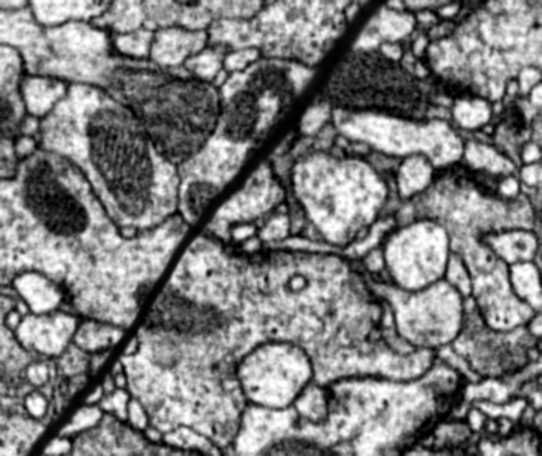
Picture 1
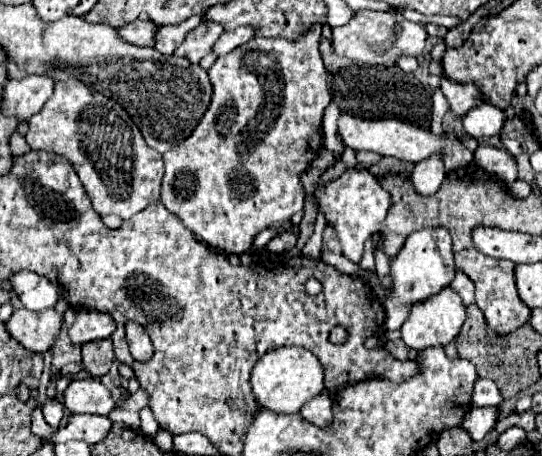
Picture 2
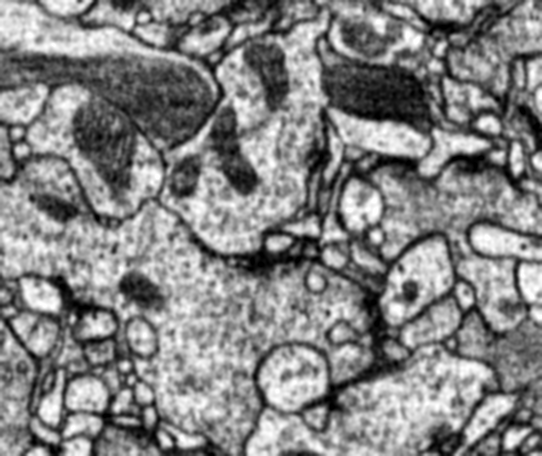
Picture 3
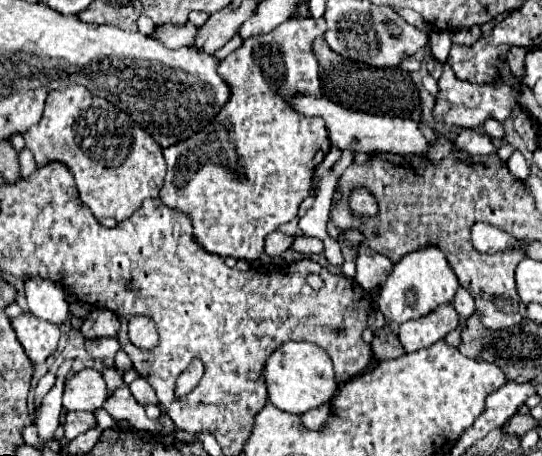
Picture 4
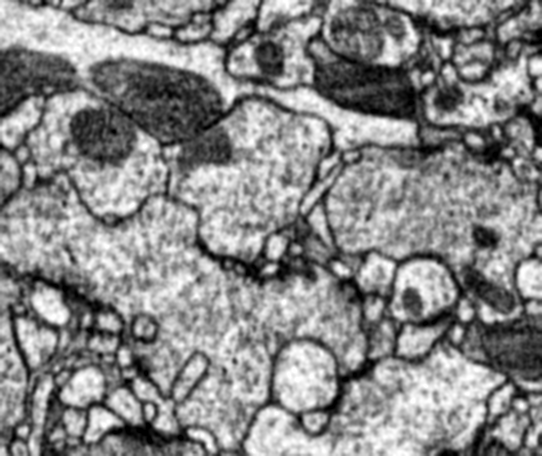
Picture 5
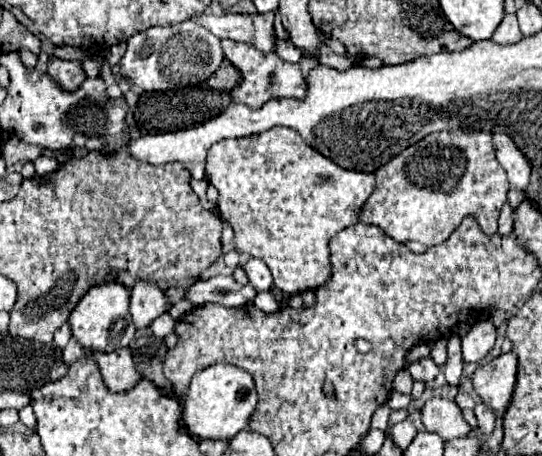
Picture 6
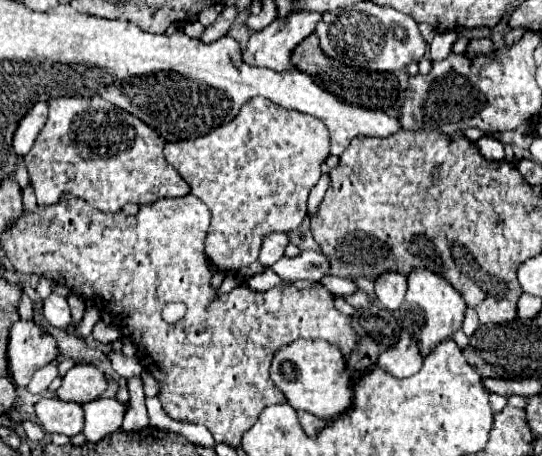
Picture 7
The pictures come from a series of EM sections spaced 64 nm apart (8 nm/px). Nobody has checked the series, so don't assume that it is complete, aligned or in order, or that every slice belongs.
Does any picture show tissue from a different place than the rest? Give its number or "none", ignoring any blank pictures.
none

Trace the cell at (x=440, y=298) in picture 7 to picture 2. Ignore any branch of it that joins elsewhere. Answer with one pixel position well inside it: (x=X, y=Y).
(x=425, y=264)

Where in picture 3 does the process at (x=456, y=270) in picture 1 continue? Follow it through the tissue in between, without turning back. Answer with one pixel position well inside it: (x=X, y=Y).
(x=465, y=295)

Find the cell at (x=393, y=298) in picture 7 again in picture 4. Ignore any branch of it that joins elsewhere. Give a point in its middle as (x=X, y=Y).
(x=373, y=270)

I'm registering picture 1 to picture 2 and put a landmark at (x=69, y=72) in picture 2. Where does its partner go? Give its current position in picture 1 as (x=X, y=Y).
(x=77, y=78)

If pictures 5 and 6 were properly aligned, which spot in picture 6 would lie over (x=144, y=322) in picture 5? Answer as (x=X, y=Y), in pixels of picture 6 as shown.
(x=386, y=353)

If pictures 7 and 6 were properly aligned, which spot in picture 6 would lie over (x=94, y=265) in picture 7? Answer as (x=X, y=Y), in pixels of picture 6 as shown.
(x=438, y=298)

